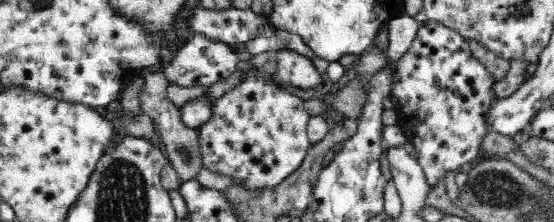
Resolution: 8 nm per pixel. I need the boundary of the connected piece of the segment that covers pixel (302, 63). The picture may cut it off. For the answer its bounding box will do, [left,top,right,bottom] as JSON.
[275,48,321,89]

